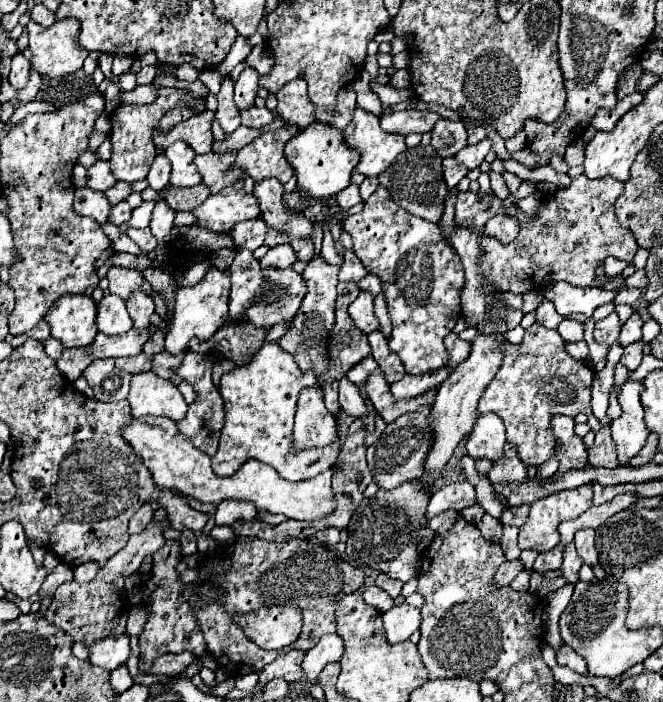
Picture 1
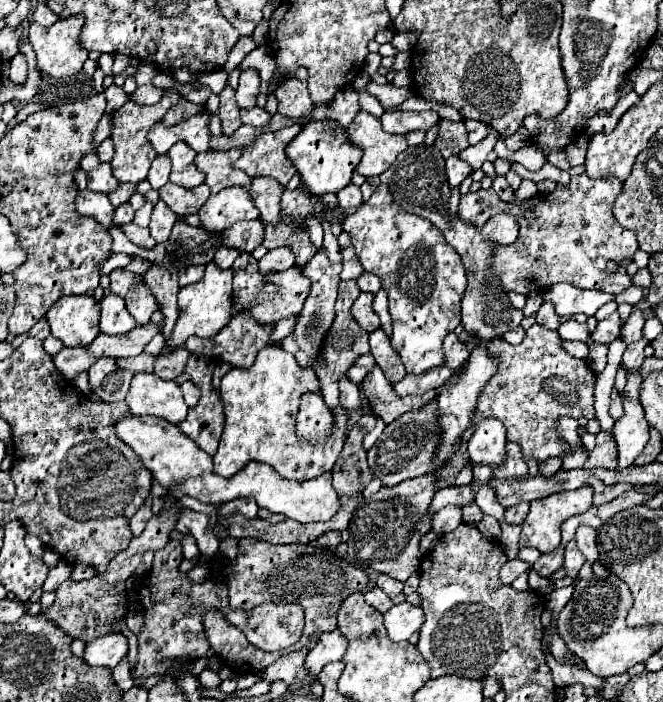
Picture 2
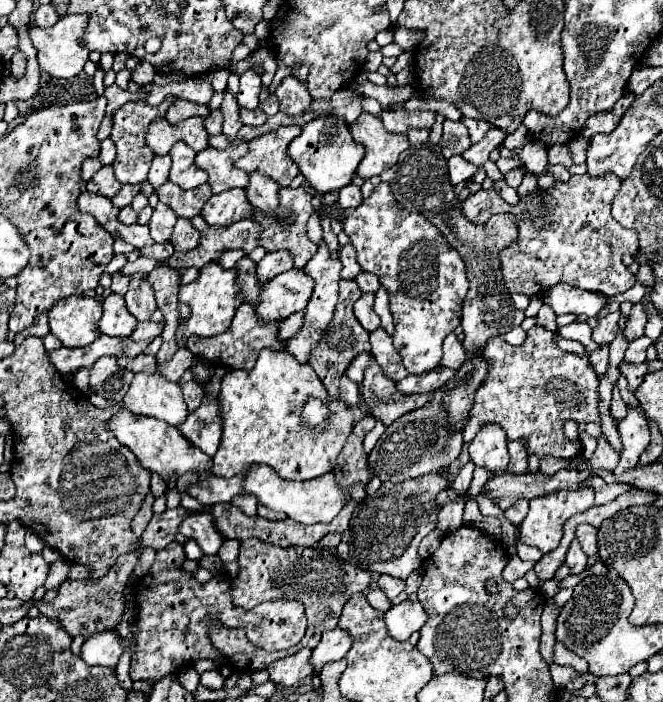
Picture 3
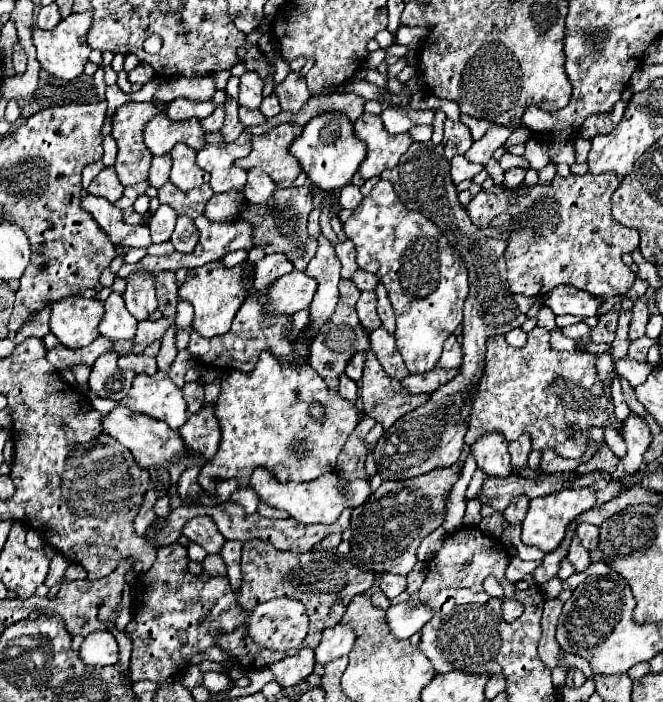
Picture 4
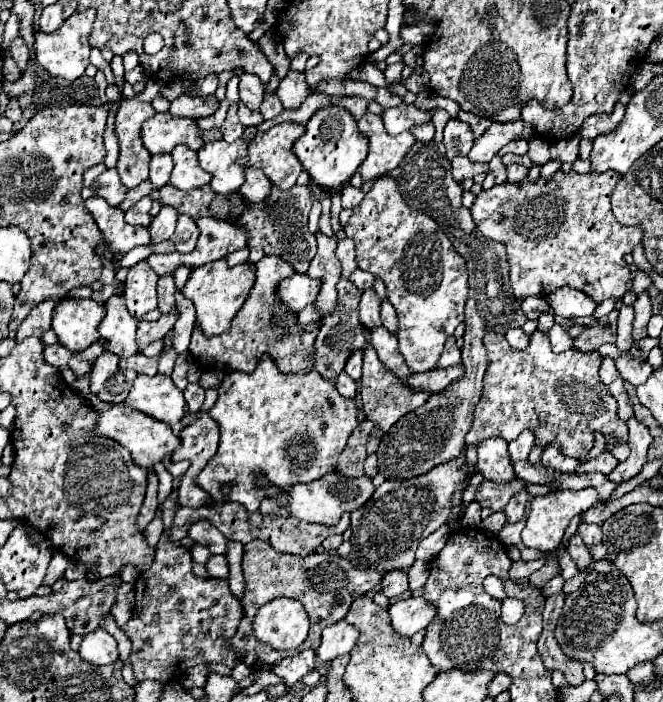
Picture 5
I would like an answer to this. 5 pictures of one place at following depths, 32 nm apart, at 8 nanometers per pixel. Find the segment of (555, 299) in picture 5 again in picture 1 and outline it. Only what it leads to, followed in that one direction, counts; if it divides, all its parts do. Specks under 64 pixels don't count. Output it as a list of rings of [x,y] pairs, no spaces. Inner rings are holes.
[[[554,282],[548,290],[544,290],[544,298],[548,298],[562,316],[574,312],[592,316],[598,306],[612,302],[614,296],[616,292],[606,292],[604,288],[580,288],[568,282]]]

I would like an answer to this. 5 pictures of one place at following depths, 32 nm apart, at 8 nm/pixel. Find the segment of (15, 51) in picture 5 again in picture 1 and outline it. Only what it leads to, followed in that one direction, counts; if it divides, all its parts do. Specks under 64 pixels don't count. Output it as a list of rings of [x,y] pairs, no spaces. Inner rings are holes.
[[[16,54],[16,56],[12,58],[12,70],[10,70],[8,82],[10,82],[16,90],[22,90],[22,88],[28,84],[28,78],[30,78],[30,62],[28,62],[22,54]]]

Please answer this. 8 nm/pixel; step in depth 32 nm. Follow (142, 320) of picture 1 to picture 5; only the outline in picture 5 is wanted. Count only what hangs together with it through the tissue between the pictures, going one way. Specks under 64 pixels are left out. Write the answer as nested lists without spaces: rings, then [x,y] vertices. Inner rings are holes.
[[[142,260],[132,270],[128,272],[128,278],[124,282],[124,302],[128,312],[136,318],[142,320],[146,312],[156,310],[156,280],[158,274]]]

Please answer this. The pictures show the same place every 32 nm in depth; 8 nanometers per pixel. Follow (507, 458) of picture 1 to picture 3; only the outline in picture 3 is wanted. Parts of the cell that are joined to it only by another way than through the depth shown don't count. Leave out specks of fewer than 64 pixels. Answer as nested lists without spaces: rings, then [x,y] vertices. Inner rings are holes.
[[[508,442],[508,452],[510,452],[510,462],[506,472],[502,474],[524,474],[528,464],[526,464],[526,450],[524,450],[524,442]]]

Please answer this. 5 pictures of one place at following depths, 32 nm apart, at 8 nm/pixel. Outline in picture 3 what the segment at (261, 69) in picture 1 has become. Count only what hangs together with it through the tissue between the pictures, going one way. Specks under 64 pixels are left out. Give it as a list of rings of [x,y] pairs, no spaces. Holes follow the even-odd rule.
[[[259,47],[254,53],[241,60],[233,66],[230,71],[237,74],[242,74],[247,70],[247,66],[257,65],[263,68],[263,74],[261,75],[263,89],[270,86],[277,70],[277,62],[275,57],[264,47]]]

